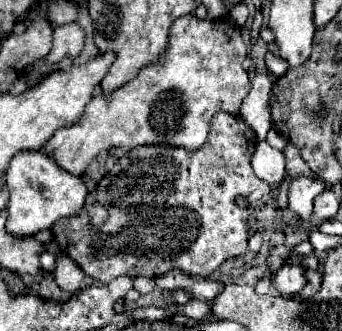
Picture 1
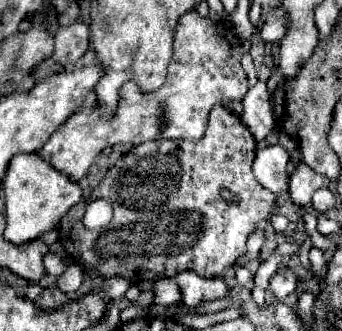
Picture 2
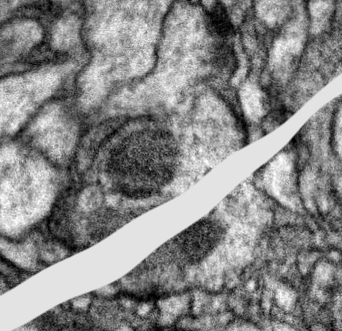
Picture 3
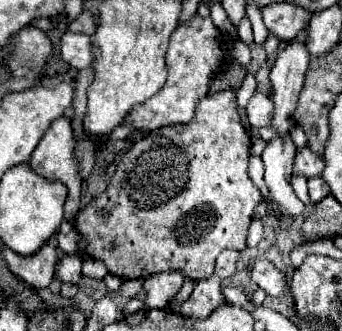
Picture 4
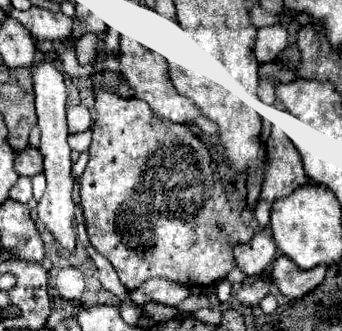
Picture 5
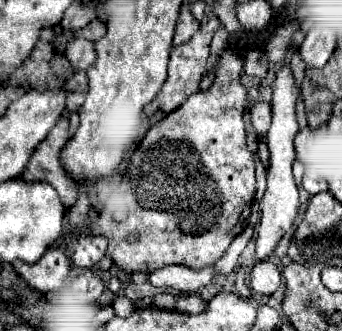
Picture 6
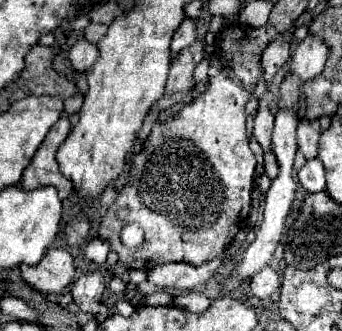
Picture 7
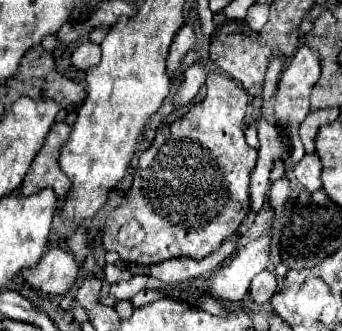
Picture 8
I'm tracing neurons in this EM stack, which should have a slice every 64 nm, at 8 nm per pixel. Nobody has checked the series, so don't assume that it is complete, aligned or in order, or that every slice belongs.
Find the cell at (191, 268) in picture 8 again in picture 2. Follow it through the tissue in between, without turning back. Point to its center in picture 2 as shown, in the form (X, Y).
(168, 292)

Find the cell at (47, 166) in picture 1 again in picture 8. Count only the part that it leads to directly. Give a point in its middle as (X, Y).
(12, 235)

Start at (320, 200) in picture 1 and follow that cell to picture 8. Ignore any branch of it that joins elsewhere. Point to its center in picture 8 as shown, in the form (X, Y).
(308, 172)

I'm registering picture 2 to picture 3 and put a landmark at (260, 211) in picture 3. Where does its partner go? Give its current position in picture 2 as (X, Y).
(253, 201)

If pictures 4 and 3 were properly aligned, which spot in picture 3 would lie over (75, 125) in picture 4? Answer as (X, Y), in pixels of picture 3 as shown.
(62, 106)

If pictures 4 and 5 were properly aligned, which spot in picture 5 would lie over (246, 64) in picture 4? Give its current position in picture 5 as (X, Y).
(89, 73)

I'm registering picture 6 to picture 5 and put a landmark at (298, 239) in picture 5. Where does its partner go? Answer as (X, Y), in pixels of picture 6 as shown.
(35, 227)

